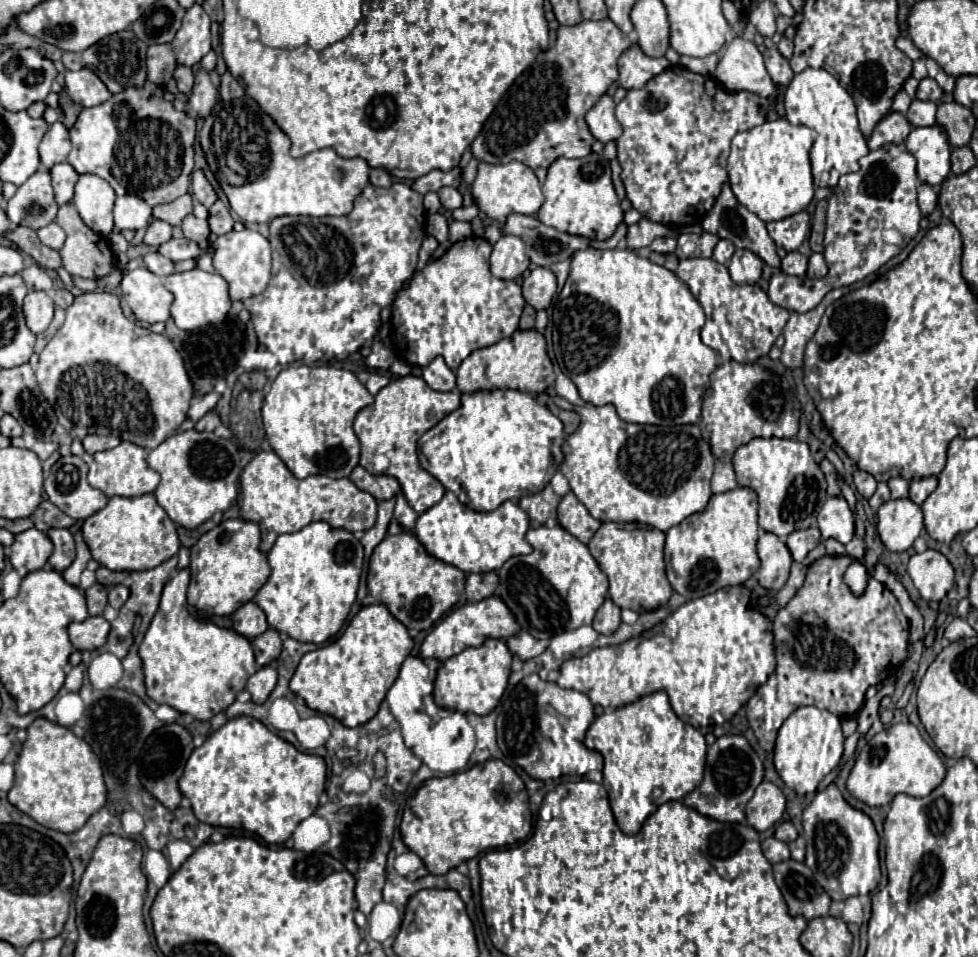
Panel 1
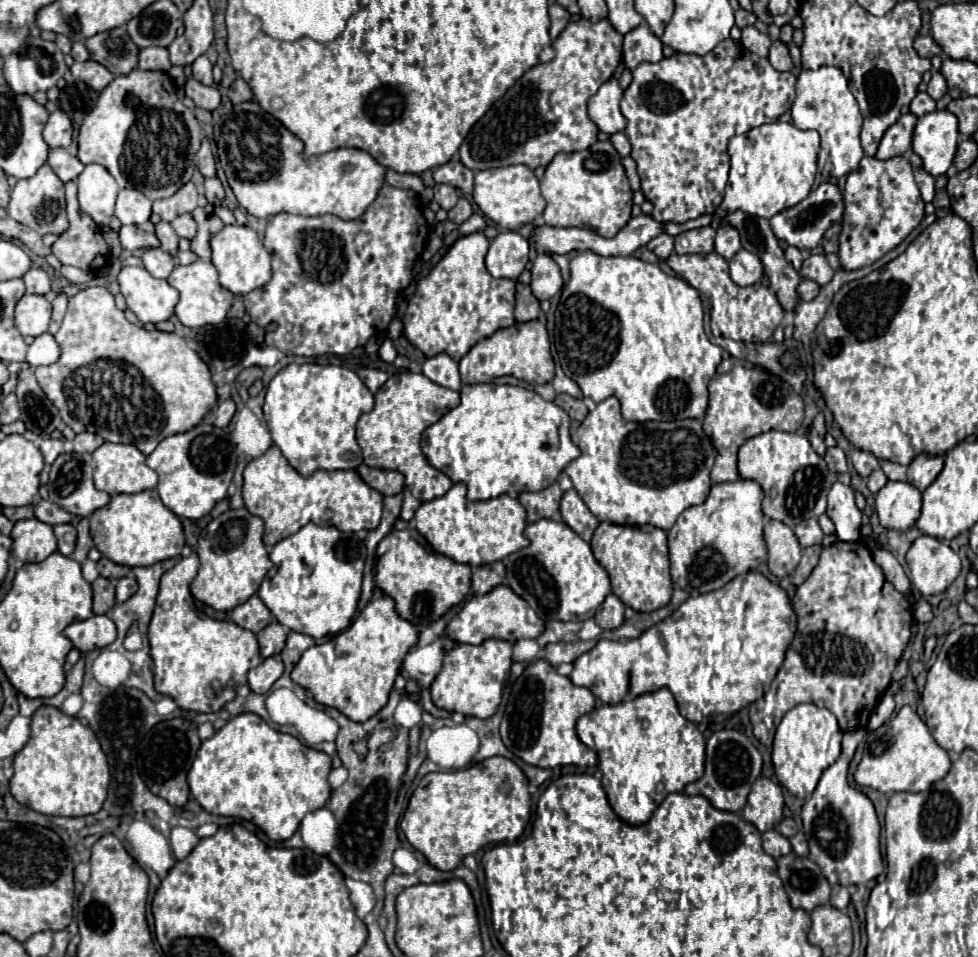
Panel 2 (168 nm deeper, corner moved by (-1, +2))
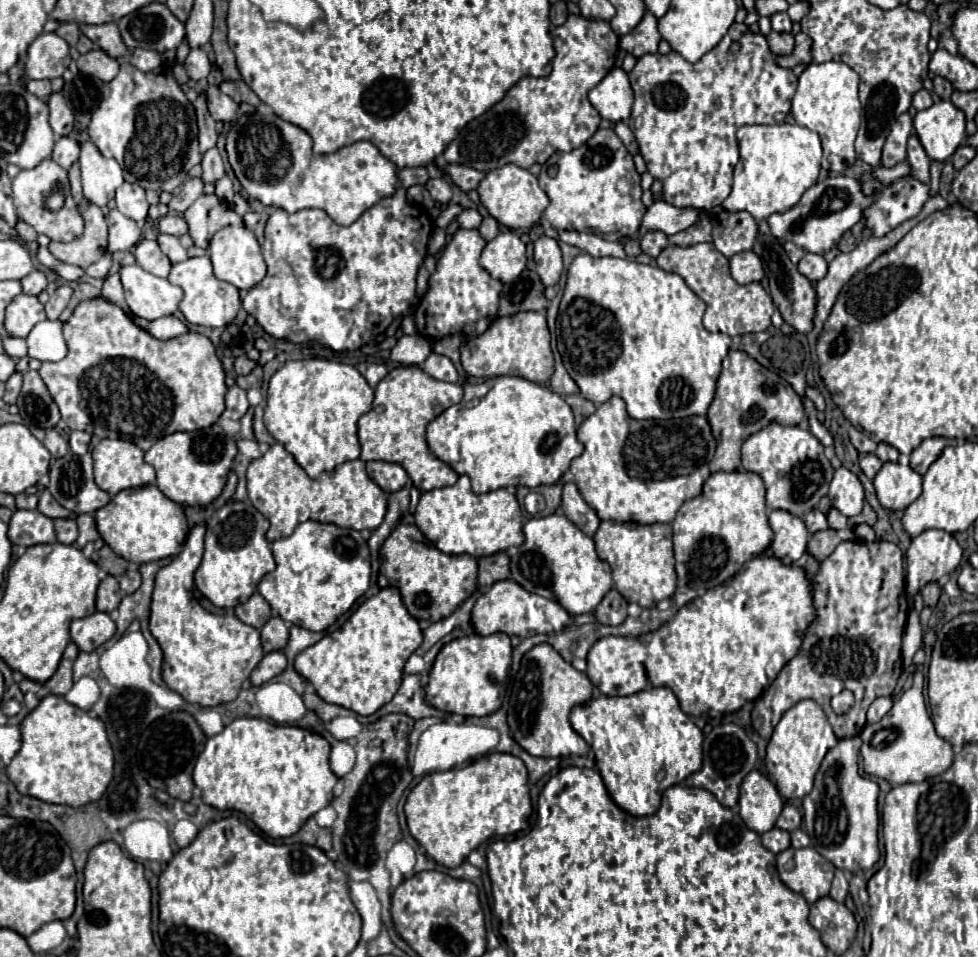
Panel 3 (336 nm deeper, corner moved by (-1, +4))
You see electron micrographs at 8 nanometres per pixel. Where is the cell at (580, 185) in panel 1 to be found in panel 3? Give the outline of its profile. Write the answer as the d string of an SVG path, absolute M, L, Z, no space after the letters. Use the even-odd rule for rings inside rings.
M597 129L597 133L583 143L583 147L577 147L569 153L555 153L547 163L541 167L539 173L539 185L549 195L551 203L545 209L545 219L559 231L591 231L597 235L623 235L631 237L639 231L641 219L647 211L647 207L641 203L641 175L635 171L633 155L625 149L621 139L615 135L613 129ZM621 183L629 183L629 191L621 189Z

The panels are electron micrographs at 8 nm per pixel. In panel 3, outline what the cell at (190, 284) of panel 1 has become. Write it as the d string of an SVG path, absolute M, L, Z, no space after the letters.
M207 255L193 257L193 259L187 259L183 263L175 263L167 279L173 285L179 285L183 289L185 297L179 303L179 311L185 315L185 319L189 323L203 325L203 327L223 327L223 325L229 325L237 317L237 313L241 309L239 289L235 285L227 283L227 281L219 281L213 275L211 259Z

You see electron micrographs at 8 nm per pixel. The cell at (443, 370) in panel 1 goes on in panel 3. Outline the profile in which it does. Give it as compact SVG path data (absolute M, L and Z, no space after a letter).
M431 353L427 357L427 361L423 363L423 371L439 381L449 381L449 383L455 383L459 379L459 373L455 369L455 365L451 363L449 357L445 355L437 355L437 353Z

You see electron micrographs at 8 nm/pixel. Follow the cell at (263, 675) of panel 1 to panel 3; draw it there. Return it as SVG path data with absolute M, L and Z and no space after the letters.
M271 651L259 661L255 671L251 673L251 683L255 687L259 687L259 685L271 681L275 675L279 675L285 667L287 667L287 659L285 659L283 651Z

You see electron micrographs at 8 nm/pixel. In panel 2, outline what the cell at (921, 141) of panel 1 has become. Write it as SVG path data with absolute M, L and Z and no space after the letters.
M935 111L919 117L913 131L913 153L921 157L923 169L933 177L945 175L957 151L957 117L949 111Z

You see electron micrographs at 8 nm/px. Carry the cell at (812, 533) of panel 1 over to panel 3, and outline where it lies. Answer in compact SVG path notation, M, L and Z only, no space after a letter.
M817 507L811 509L803 519L805 519L805 525L807 525L809 533L817 533L817 531L827 529L827 517Z

